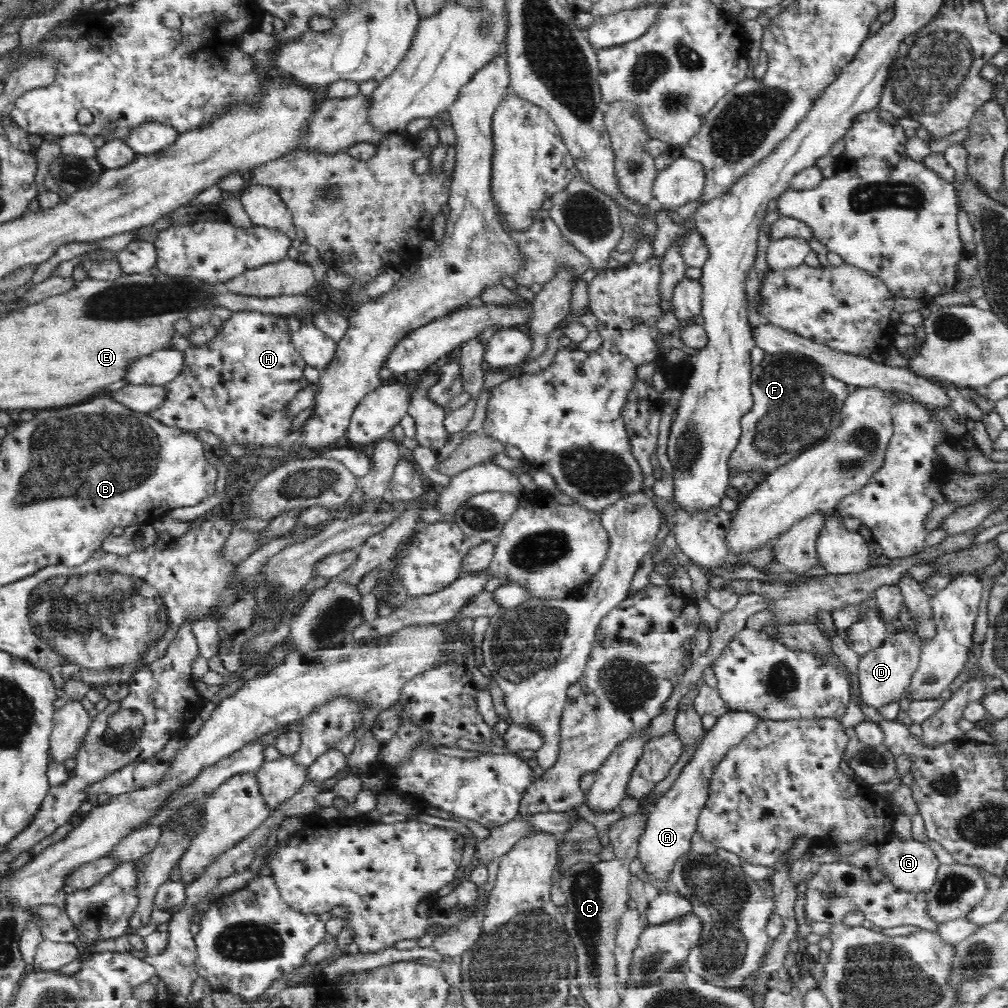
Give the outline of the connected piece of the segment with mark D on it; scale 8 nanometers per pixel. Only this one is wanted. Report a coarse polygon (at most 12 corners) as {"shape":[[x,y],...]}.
{"shape":[[890,631],[859,659],[859,699],[899,701],[919,665],[921,639]]}

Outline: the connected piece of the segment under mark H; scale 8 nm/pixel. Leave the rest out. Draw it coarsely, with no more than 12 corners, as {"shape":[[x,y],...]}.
{"shape":[[233,312],[148,413],[276,448],[309,382],[288,317]]}

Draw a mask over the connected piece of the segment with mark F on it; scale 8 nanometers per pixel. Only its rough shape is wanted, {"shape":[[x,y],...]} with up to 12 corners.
{"shape":[[800,353],[751,370],[732,471],[772,473],[822,442],[850,396]]}

